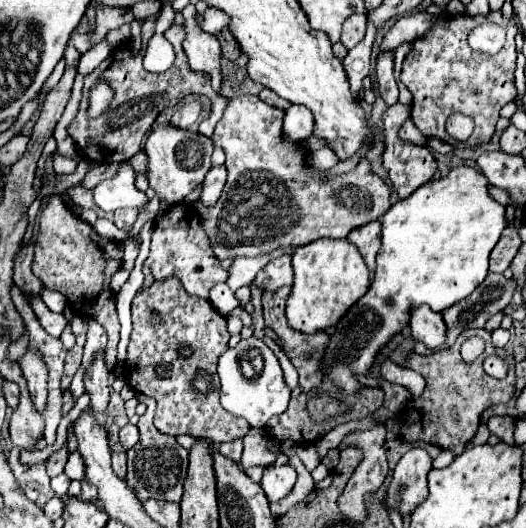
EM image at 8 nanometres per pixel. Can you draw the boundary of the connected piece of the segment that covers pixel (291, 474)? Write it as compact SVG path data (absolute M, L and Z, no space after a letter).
M271 466L263 472L261 488L269 502L277 502L285 498L297 482L297 472L293 466Z

